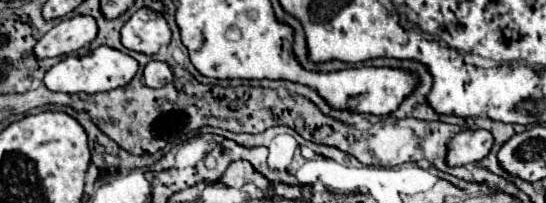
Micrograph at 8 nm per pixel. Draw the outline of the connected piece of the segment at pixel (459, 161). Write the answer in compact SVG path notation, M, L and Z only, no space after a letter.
M462 130L448 142L448 166L466 166L482 160L492 148L492 134L486 130Z

